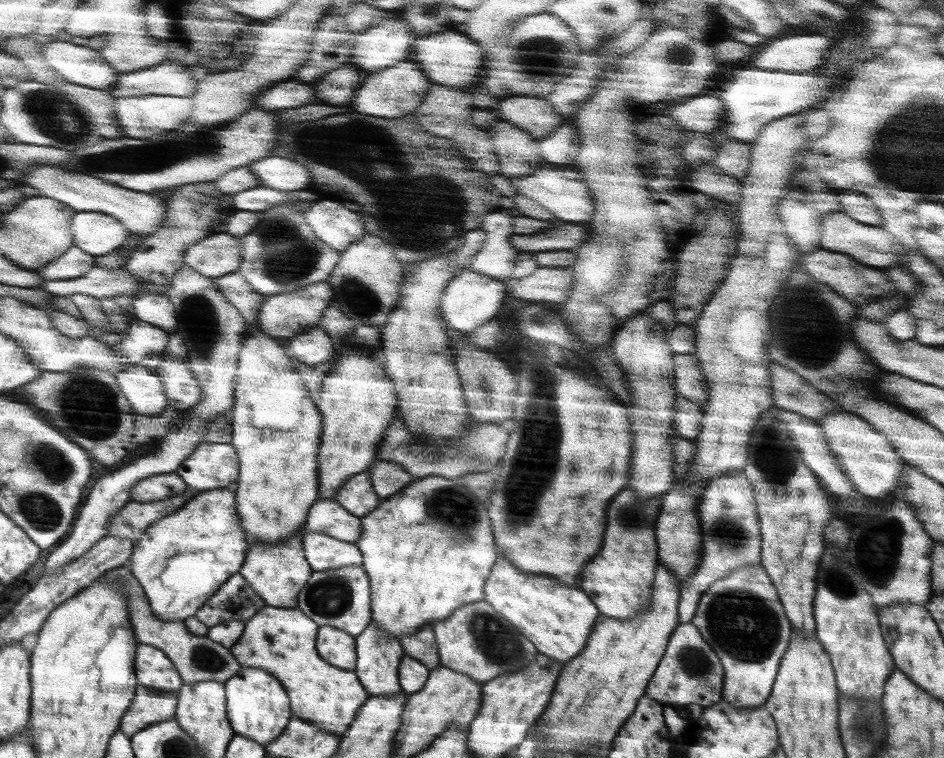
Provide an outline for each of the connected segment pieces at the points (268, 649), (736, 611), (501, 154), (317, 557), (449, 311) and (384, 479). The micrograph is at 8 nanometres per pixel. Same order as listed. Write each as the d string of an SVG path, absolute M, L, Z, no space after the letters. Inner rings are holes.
M266 605L246 624L243 637L233 647L233 654L246 669L268 672L287 692L296 718L304 719L343 735L356 720L370 694L354 671L340 669L320 658L316 651L319 626L310 616L295 608Z
M750 566L750 588L730 588L732 582L724 577L724 582L717 582L700 598L699 611L691 623L699 628L704 641L713 648L723 663L726 672L724 678L722 698L730 706L736 708L758 708L765 705L771 696L780 661L787 647L790 645L792 624L783 610L782 600L779 598L778 588L771 581L771 577L763 566Z
M496 122L492 128L492 142L496 147L496 155L500 162L500 175L504 177L528 177L540 170L542 156L538 154L536 140L530 138L530 134L522 128L516 128L512 123ZM512 140L524 140L524 142L512 142Z
M306 532L302 539L306 559L313 571L363 564L363 553L357 543L344 542L322 532Z
M468 268L463 269L461 274L450 282L442 296L442 315L448 328L460 332L478 329L478 326L482 326L500 312L504 292L504 284L499 279L477 274Z
M374 460L368 471L374 492L384 499L398 493L415 479L396 461Z

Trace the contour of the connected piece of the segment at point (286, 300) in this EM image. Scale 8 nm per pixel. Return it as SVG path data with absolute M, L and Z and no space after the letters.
M327 281L318 282L316 285L308 285L294 292L267 295L258 313L258 322L255 328L274 339L292 338L299 336L306 330L318 326L324 310L332 304L332 286Z

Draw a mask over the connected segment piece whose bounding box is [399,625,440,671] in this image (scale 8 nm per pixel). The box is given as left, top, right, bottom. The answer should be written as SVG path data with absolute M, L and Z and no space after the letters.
M429 625L416 630L413 634L399 639L403 651L412 658L419 659L431 670L440 666L439 648L435 642L435 634Z

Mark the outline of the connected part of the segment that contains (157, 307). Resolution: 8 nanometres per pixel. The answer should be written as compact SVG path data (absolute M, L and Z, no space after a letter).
M146 293L136 298L135 307L139 320L155 324L169 333L177 332L179 328L177 306L167 294Z

